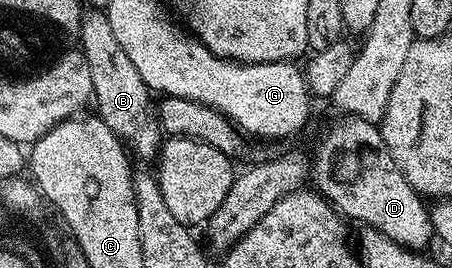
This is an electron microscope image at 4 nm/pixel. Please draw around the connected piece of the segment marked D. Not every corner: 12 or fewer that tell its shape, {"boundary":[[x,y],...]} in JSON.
{"boundary":[[346,116],[314,150],[318,193],[405,250],[436,238],[381,129]]}

